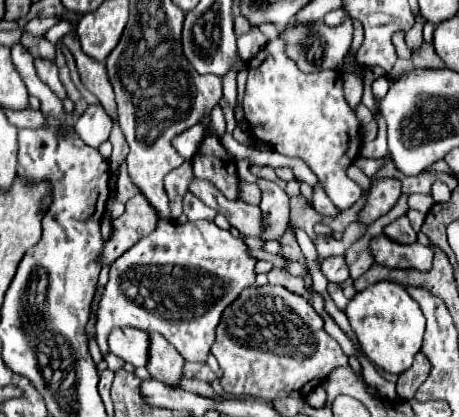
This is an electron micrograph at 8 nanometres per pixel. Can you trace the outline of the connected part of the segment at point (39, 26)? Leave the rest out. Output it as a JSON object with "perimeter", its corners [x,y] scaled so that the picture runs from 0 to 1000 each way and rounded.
{"perimeter":[[[124,41],[109,43],[76,43],[65,48],[48,70],[48,74],[63,77],[74,86],[94,86],[94,82],[113,62],[124,58],[129,46]]]}

